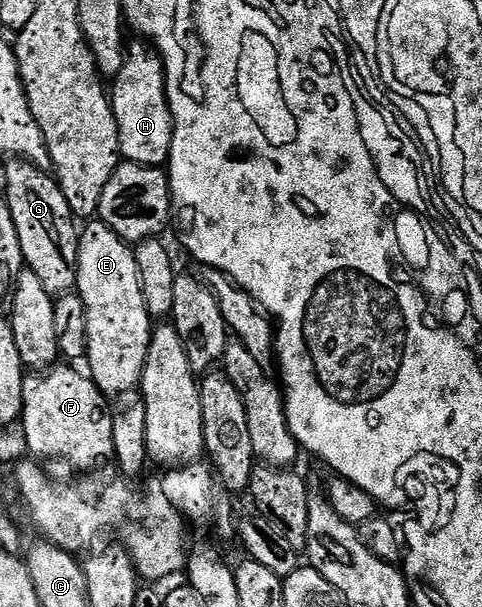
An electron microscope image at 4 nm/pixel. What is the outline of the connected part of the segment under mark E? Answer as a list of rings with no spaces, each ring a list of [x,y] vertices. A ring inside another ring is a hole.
[[[91,221],[82,228],[79,237],[79,282],[77,294],[83,299],[87,310],[89,341],[87,342],[86,366],[91,366],[89,377],[108,397],[126,397],[142,384],[145,357],[149,353],[149,341],[153,320],[141,293],[141,277],[137,269],[134,250],[109,225],[102,221]]]

